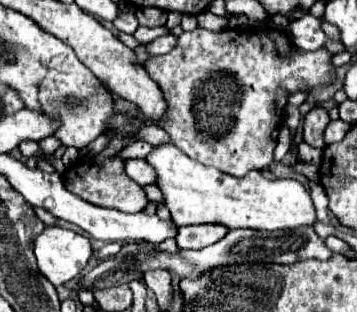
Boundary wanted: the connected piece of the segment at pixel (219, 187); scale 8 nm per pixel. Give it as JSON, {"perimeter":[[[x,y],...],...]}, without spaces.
{"perimeter":[[[175,145],[155,147],[147,161],[157,169],[157,187],[163,191],[165,205],[173,221],[181,225],[223,225],[233,229],[277,231],[315,223],[315,207],[309,189],[295,179],[267,179],[261,171],[249,171],[245,177],[225,175],[215,167],[205,167],[189,159]]]}

